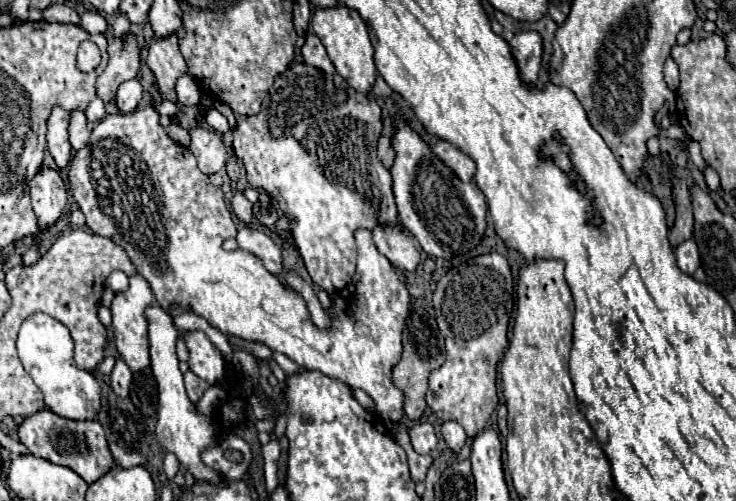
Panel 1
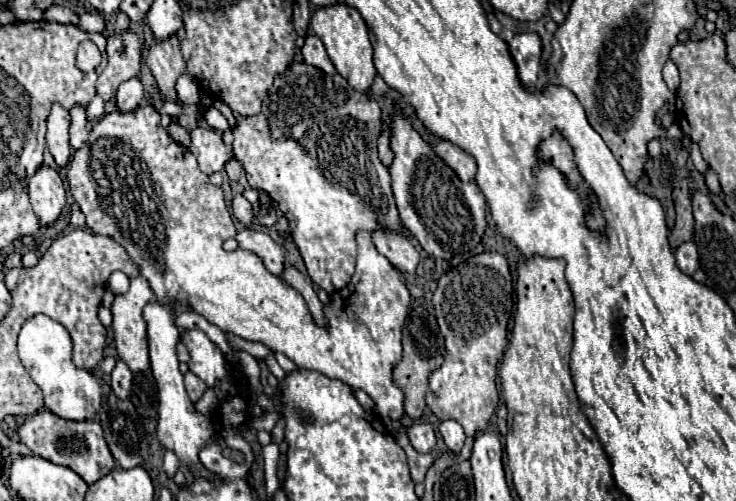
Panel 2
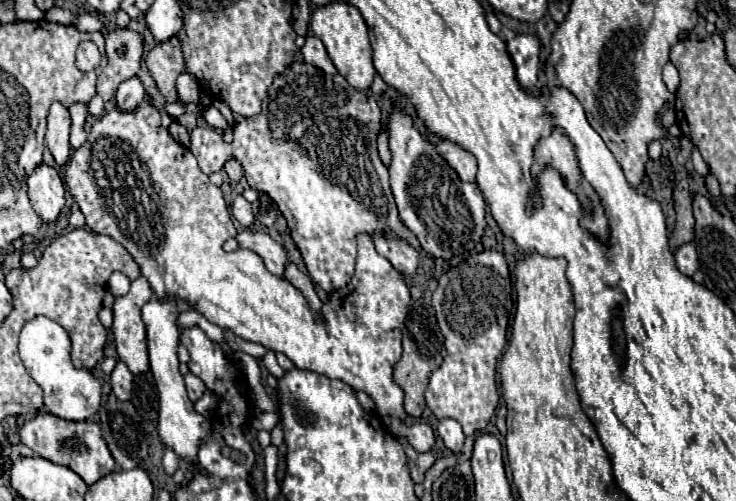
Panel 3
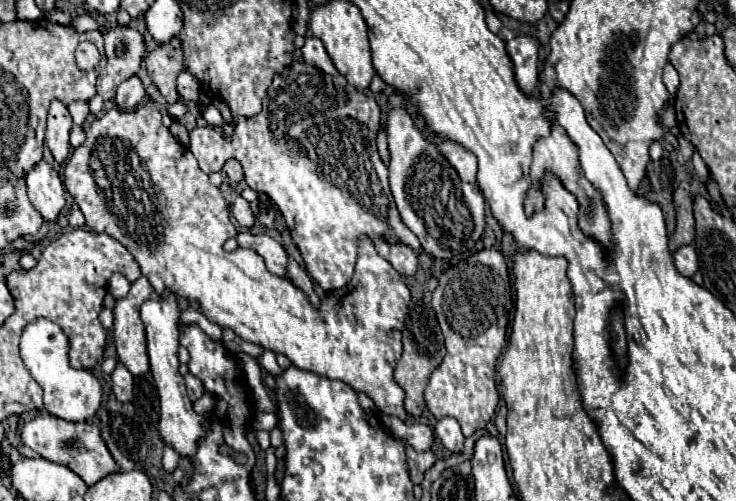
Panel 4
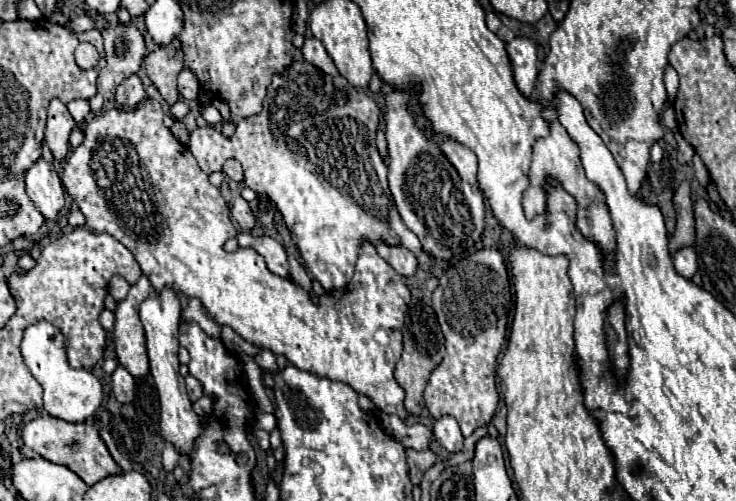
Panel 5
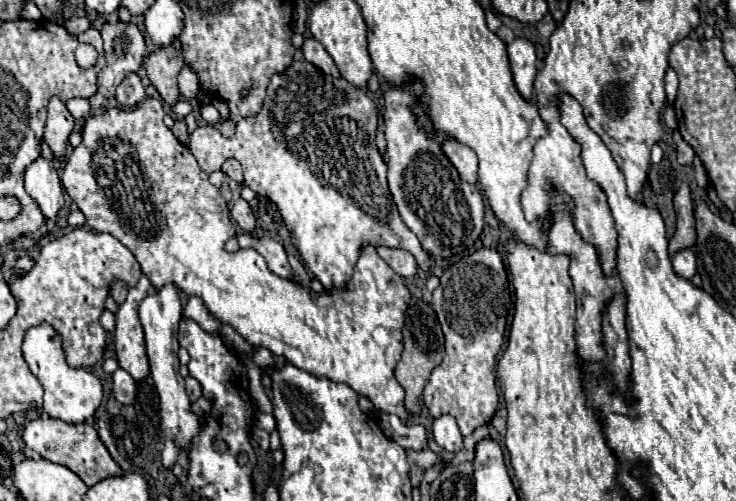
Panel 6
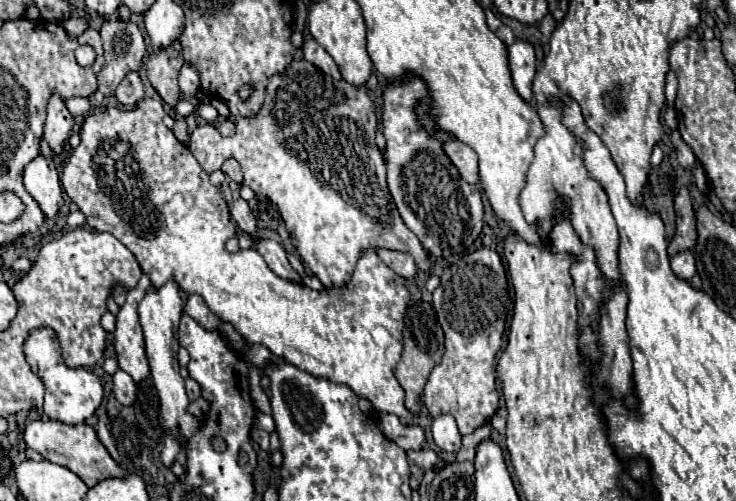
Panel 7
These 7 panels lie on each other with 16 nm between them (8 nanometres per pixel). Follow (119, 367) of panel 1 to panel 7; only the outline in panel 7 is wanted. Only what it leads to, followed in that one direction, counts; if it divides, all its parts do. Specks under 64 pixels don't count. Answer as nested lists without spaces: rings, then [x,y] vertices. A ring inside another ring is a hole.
[[[116,370],[114,378],[114,396],[120,404],[130,406],[136,400],[136,382],[132,380],[130,374],[126,374],[124,370]]]

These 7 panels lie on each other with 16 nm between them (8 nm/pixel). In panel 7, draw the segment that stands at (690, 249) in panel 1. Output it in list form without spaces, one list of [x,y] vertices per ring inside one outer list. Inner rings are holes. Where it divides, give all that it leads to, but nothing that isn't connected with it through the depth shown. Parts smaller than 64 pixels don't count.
[[[684,250],[684,252],[678,252],[674,258],[672,258],[672,270],[676,276],[684,278],[684,280],[690,280],[694,274],[696,274],[696,260],[694,260],[694,254],[690,250]]]

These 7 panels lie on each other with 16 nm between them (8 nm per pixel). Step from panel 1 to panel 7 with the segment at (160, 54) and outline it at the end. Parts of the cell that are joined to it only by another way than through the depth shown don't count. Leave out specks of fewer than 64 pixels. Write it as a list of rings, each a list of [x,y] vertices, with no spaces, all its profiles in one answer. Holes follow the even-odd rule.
[[[172,42],[168,48],[162,48],[146,60],[146,72],[148,80],[156,88],[156,92],[162,96],[162,100],[174,108],[178,98],[180,98],[180,88],[178,88],[178,72],[184,66],[182,58],[182,46],[180,42]]]

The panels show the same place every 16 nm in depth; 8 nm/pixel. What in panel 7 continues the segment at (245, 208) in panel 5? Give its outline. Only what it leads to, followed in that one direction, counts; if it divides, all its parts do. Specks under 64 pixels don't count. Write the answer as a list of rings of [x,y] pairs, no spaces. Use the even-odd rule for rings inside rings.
[[[236,198],[232,208],[230,208],[230,214],[232,214],[232,218],[236,220],[236,224],[240,226],[242,232],[246,232],[250,236],[256,236],[256,218],[254,218],[246,200]]]

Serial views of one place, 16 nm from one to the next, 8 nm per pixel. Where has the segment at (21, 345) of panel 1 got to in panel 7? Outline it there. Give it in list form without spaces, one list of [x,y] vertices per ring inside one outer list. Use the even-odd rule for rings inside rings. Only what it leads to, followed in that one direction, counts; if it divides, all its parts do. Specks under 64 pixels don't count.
[[[36,328],[32,330],[24,344],[24,353],[32,370],[40,376],[44,384],[44,414],[52,420],[60,420],[66,424],[82,424],[90,418],[102,402],[104,390],[96,374],[86,368],[68,368],[63,361],[58,338],[52,328]]]

